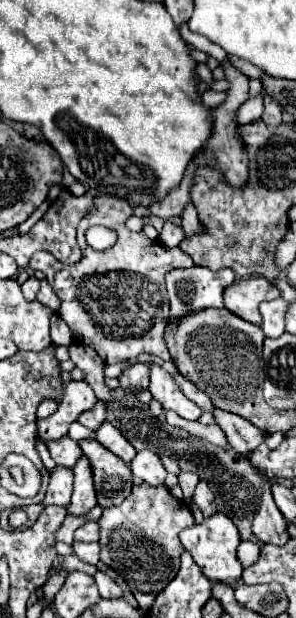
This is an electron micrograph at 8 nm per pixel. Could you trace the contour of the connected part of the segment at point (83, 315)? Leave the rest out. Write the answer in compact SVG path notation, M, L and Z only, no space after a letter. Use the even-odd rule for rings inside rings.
M112 194L95 195L93 209L77 227L77 242L83 249L83 259L77 265L61 265L51 253L37 251L29 263L31 269L39 269L47 275L49 285L61 299L63 321L71 327L73 335L83 345L95 349L107 365L133 359L145 351L169 361L171 355L163 339L169 315L165 273L195 265L179 247L165 249L161 241L151 241L145 233L131 233L125 225L131 215L133 207L129 201ZM92 225L111 227L117 233L117 243L105 251L91 249L85 232Z

